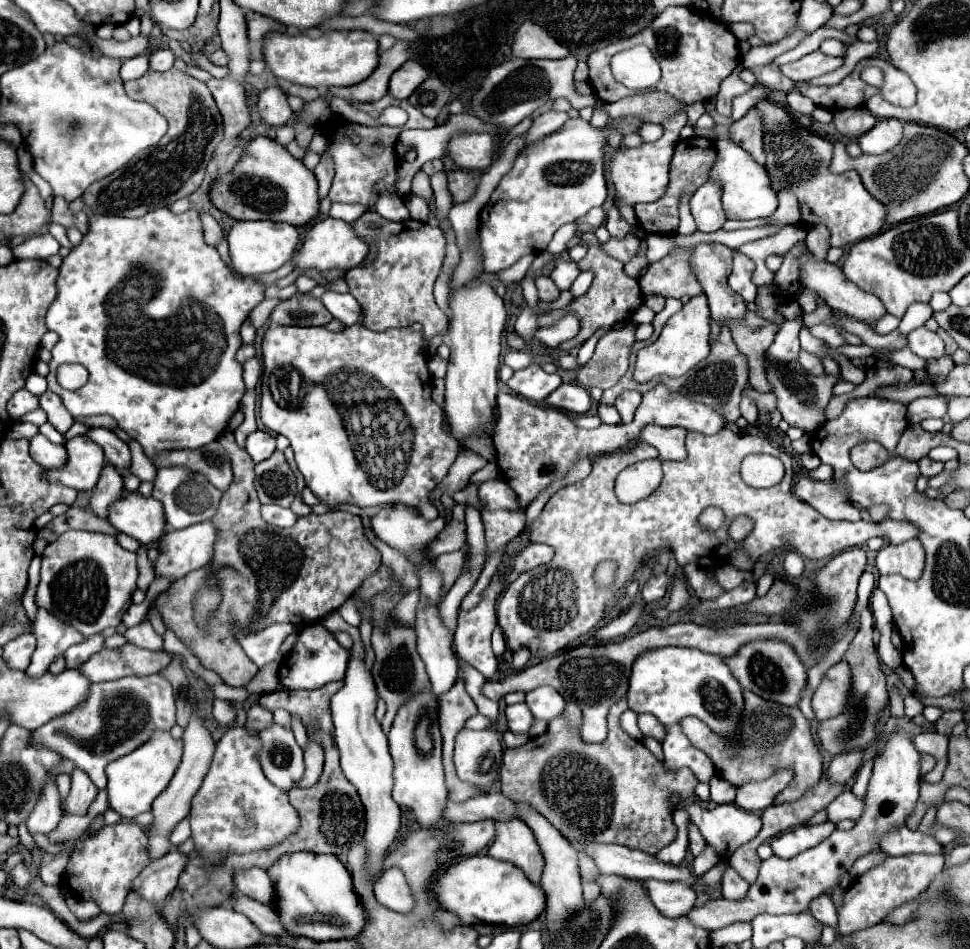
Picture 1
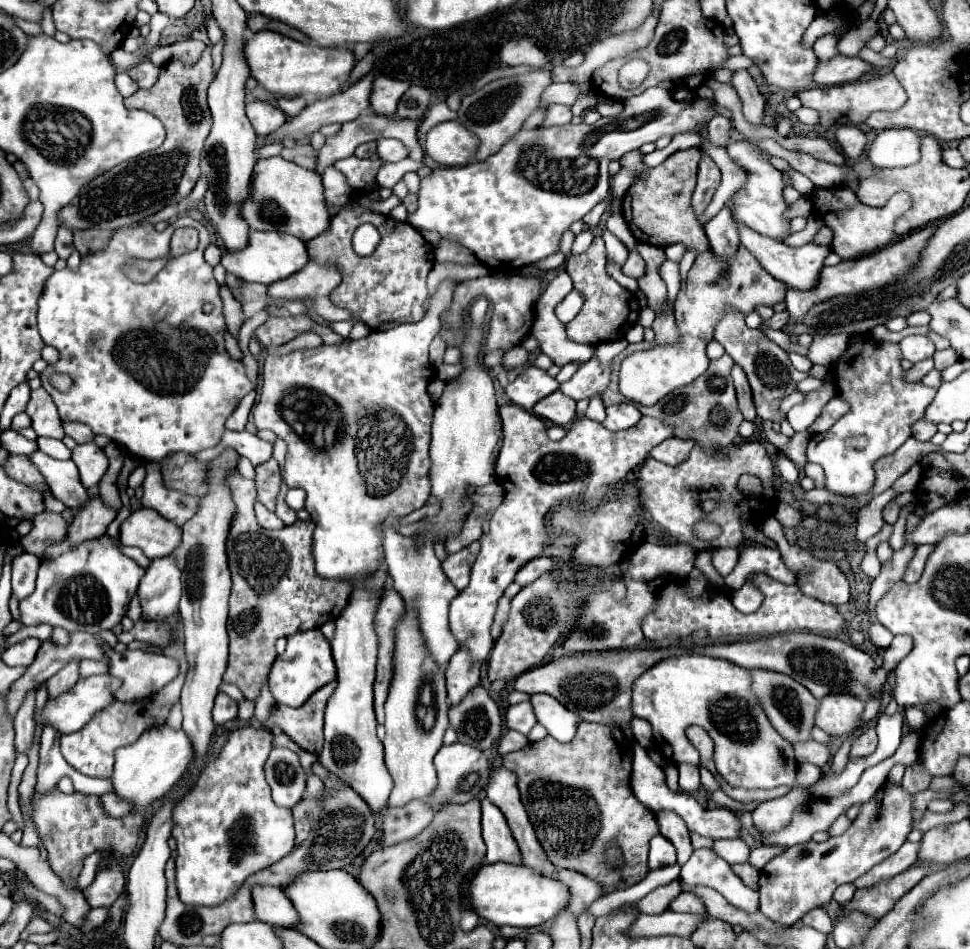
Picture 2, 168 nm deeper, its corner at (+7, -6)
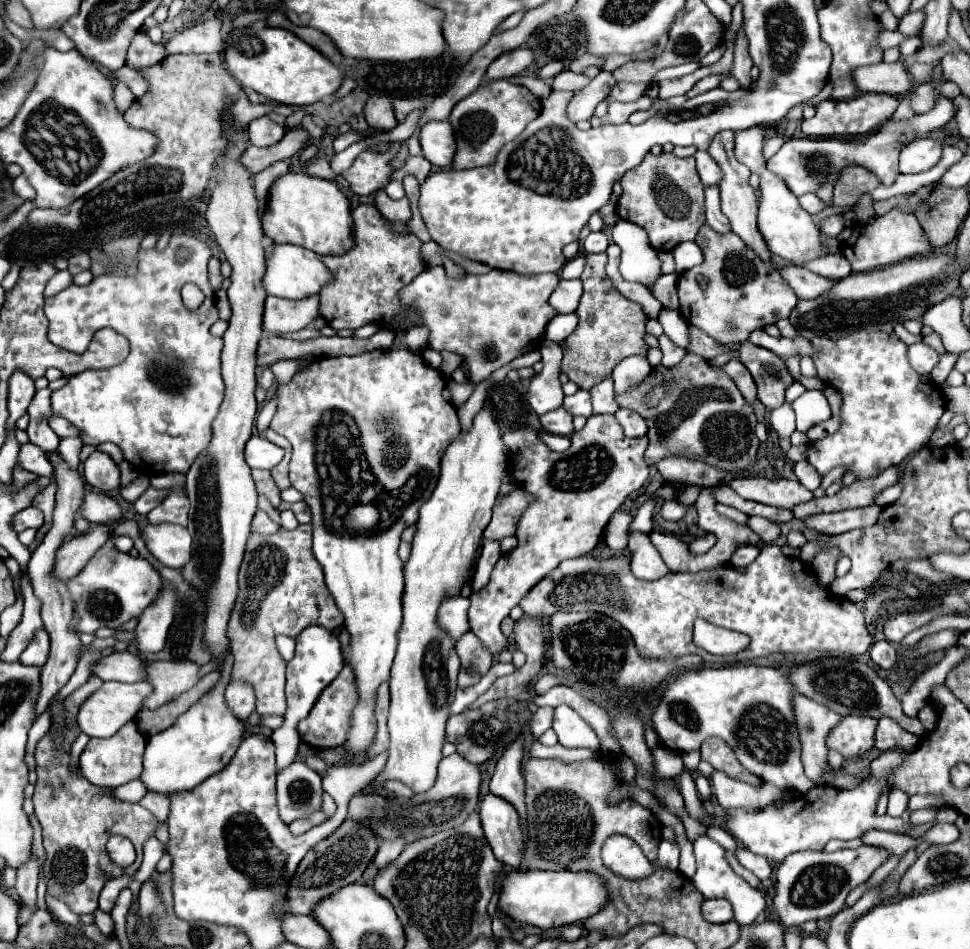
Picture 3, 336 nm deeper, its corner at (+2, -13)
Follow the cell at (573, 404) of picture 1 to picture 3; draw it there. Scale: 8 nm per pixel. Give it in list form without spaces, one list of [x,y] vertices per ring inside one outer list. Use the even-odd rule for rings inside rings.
[[[558,408],[558,410],[542,414],[540,416],[540,424],[542,424],[542,428],[546,432],[558,434],[558,436],[570,436],[574,432],[574,428],[572,428],[572,416],[564,408]]]

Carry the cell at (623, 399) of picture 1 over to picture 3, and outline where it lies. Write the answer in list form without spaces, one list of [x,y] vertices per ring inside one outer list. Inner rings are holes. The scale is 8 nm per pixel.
[[[620,408],[616,412],[616,420],[624,428],[624,434],[630,436],[630,438],[640,438],[640,436],[646,436],[646,432],[648,432],[646,420],[642,416],[638,416],[636,412],[632,412],[632,410]]]

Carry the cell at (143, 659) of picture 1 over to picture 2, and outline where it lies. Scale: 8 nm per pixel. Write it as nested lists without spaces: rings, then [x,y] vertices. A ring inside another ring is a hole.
[[[111,651],[111,669],[109,675],[121,681],[121,687],[115,691],[115,699],[119,701],[137,701],[139,697],[149,697],[157,689],[163,689],[169,681],[173,681],[179,673],[179,665],[175,659],[165,655],[155,655],[149,651],[129,651],[123,653]]]

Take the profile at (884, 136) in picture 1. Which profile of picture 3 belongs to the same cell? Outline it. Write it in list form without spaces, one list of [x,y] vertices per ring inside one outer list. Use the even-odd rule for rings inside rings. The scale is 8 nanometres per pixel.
[[[920,138],[910,142],[900,152],[900,172],[902,174],[918,174],[926,172],[940,162],[942,144],[934,138]]]

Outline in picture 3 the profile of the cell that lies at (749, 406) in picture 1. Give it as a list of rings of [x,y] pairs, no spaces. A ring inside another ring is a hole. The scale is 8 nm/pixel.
[[[732,358],[730,362],[724,364],[724,372],[734,380],[734,384],[738,386],[742,396],[752,404],[756,400],[756,384],[754,384],[748,368],[738,358]]]

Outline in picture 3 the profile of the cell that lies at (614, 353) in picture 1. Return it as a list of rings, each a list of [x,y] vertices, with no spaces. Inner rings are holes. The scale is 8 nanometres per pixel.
[[[578,390],[574,396],[566,396],[562,404],[572,416],[584,416],[588,418],[592,414],[592,404],[590,404],[590,392],[588,390]]]

